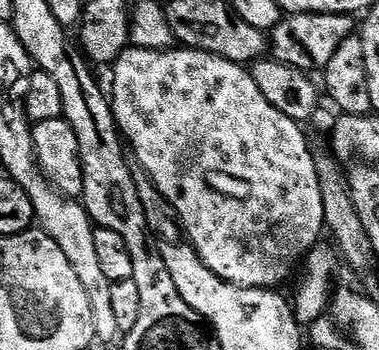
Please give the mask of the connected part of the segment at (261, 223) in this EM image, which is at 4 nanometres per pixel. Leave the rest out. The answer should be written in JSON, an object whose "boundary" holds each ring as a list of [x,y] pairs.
{"boundary":[[[127,47],[112,66],[114,82],[108,85],[110,110],[114,112],[114,121],[122,134],[133,160],[144,167],[150,181],[160,187],[160,195],[168,199],[174,212],[178,214],[183,234],[190,246],[197,251],[200,259],[210,271],[220,279],[233,285],[249,289],[277,290],[294,273],[298,264],[307,260],[306,256],[314,249],[314,244],[321,239],[326,229],[324,215],[324,198],[320,195],[320,179],[316,175],[316,163],[312,159],[310,141],[302,134],[303,126],[297,121],[288,119],[284,111],[276,111],[268,99],[256,87],[253,72],[247,66],[237,65],[228,59],[220,59],[220,55],[212,55],[208,51],[175,47],[172,49],[136,49]]]}

